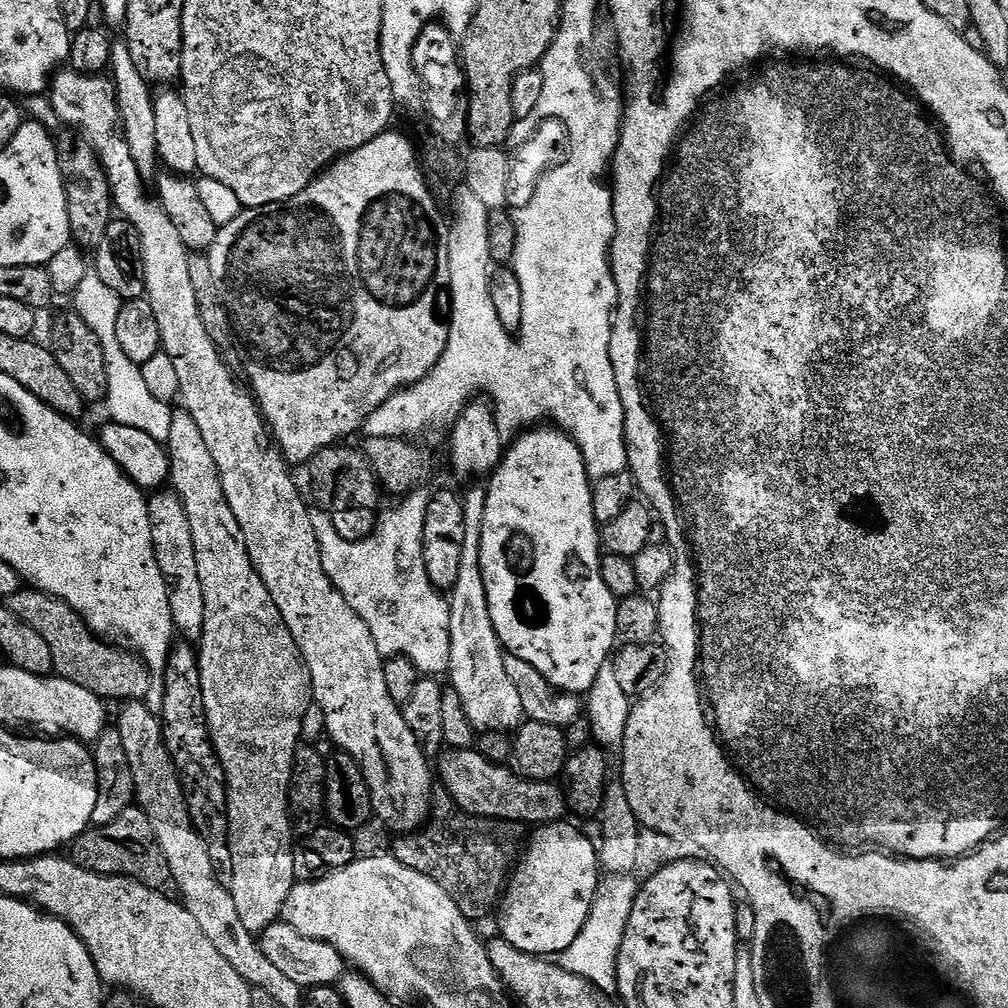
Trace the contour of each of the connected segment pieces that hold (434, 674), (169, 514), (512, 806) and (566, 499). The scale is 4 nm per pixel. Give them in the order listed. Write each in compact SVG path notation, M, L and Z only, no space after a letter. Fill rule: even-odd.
M413 490L407 493L397 503L401 503L397 508L392 508L389 512L381 514L380 521L376 524L376 529L365 540L356 540L353 544L347 544L346 541L340 540L340 536L336 532L323 533L320 542L320 554L324 557L324 569L328 577L331 578L333 586L342 594L345 602L356 611L358 618L362 618L362 622L366 622L370 634L374 634L374 642L378 646L381 656L385 658L389 656L405 656L407 660L414 662L416 669L425 677L440 678L447 673L448 667L450 666L450 610L452 609L452 605L449 597L441 589L434 587L426 574L426 562L424 561L424 527L426 526L426 510L428 509L429 499L429 493L424 493L424 490Z
M156 490L147 497L150 530L154 538L154 554L158 558L158 566L162 570L169 586L170 610L172 622L177 631L187 641L196 642L204 631L205 598L202 597L202 586L198 575L198 562L194 554L194 534L190 534L190 518L186 518L186 510L180 497L172 490Z
M456 748L453 752L444 750L439 753L440 772L438 768L438 780L444 783L446 791L452 795L452 800L457 809L468 813L469 816L488 816L491 820L511 820L513 824L521 826L539 826L550 824L561 819L565 815L566 805L561 789L555 783L546 780L527 780L516 775L511 768L503 763L495 764L487 760L480 752L471 752L468 748Z
M536 426L523 434L517 435L511 441L510 447L491 473L490 481L486 484L487 496L485 498L485 517L482 518L481 534L481 566L482 578L486 586L486 602L490 606L490 618L494 622L494 630L498 634L503 651L509 657L529 663L538 670L543 678L562 692L575 694L587 694L594 686L594 680L604 663L610 660L614 649L618 644L616 631L616 608L618 599L603 581L600 573L600 561L602 557L601 529L598 527L592 510L592 487L584 456L580 448L573 442L567 432L561 432L555 426Z

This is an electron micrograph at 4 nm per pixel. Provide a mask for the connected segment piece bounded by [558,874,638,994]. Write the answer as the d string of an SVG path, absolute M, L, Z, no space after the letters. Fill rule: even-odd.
M605 875L596 888L596 897L592 903L590 914L574 942L566 951L559 953L558 963L567 972L573 972L578 978L588 980L598 992L612 994L616 992L616 955L620 952L620 947L624 941L624 931L630 918L632 904L636 900L638 891L637 881L632 881L631 875Z

